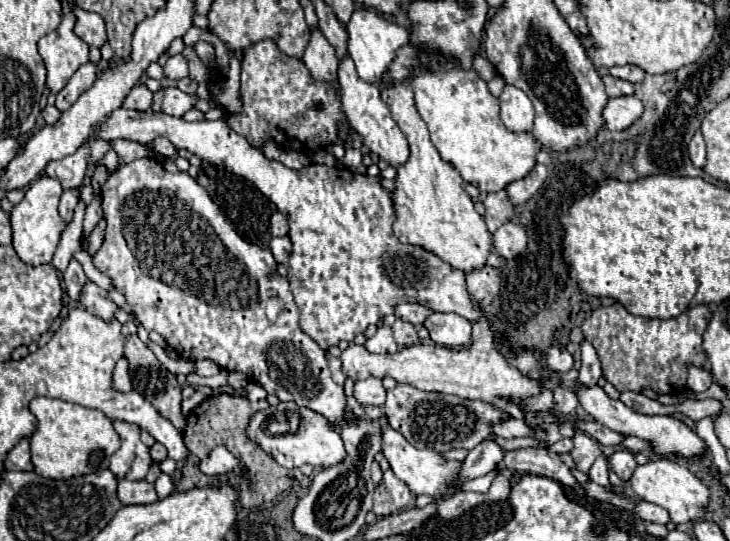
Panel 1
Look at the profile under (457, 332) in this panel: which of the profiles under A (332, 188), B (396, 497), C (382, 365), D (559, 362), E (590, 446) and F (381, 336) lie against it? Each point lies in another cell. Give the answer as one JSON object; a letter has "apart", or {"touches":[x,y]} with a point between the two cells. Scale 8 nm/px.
{"A":{"touches":[453,313]},"B":"apart","C":{"touches":[444,345]},"D":"apart","E":"apart","F":"apart"}

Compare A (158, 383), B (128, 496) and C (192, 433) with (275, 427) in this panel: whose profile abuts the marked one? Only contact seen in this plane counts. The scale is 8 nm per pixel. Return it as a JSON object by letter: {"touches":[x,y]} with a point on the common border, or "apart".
{"A":"apart","B":"apart","C":{"touches":[263,449]}}

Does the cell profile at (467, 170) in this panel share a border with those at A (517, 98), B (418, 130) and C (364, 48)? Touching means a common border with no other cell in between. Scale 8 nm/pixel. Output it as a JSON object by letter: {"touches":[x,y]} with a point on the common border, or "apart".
{"A":{"touches":[503,123]},"B":{"touches":[427,128]},"C":{"touches":[391,60]}}

